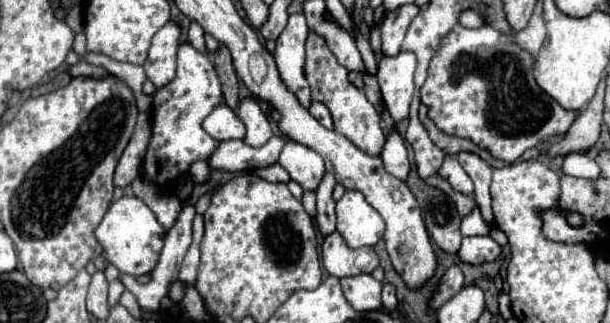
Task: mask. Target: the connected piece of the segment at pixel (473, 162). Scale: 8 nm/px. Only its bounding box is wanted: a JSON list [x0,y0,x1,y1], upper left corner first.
[457,152,494,226]

